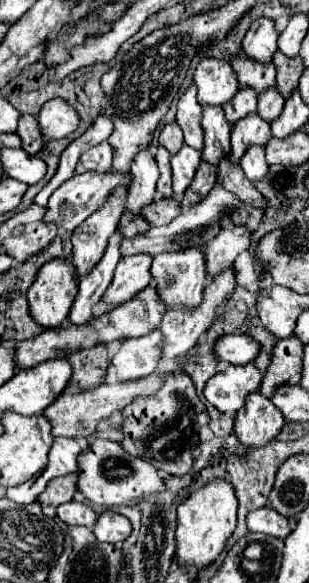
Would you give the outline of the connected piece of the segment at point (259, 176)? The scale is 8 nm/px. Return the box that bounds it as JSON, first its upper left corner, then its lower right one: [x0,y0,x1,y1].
[240,147,268,181]

